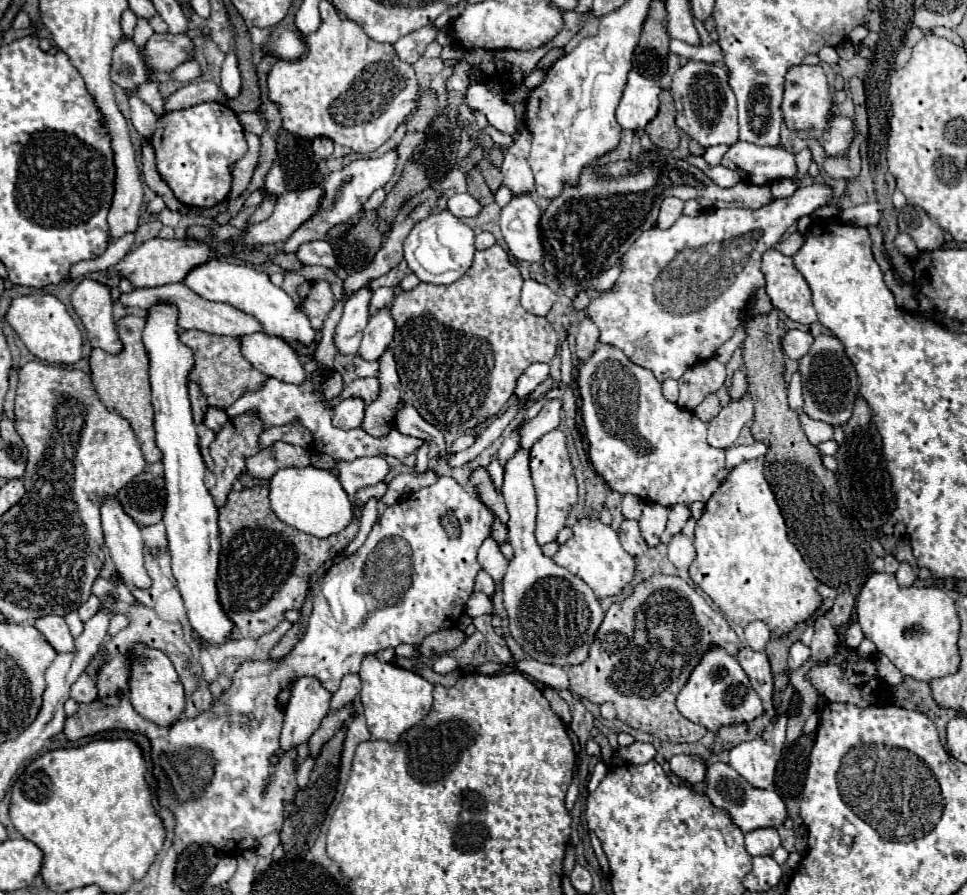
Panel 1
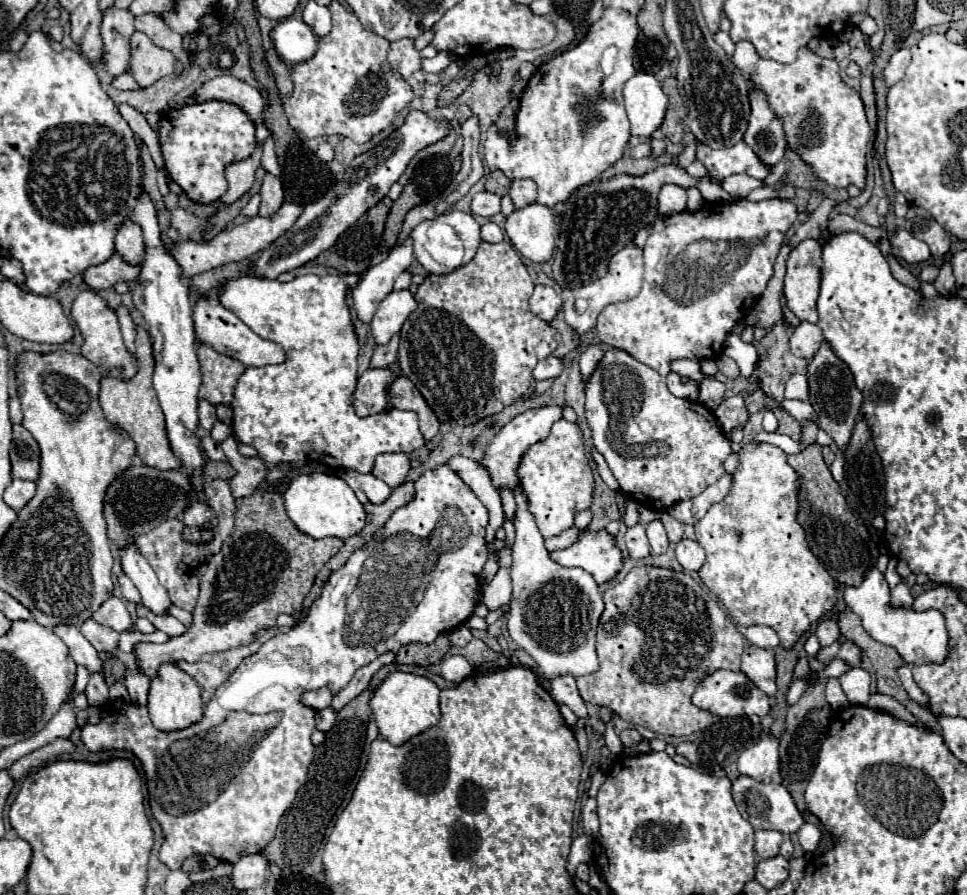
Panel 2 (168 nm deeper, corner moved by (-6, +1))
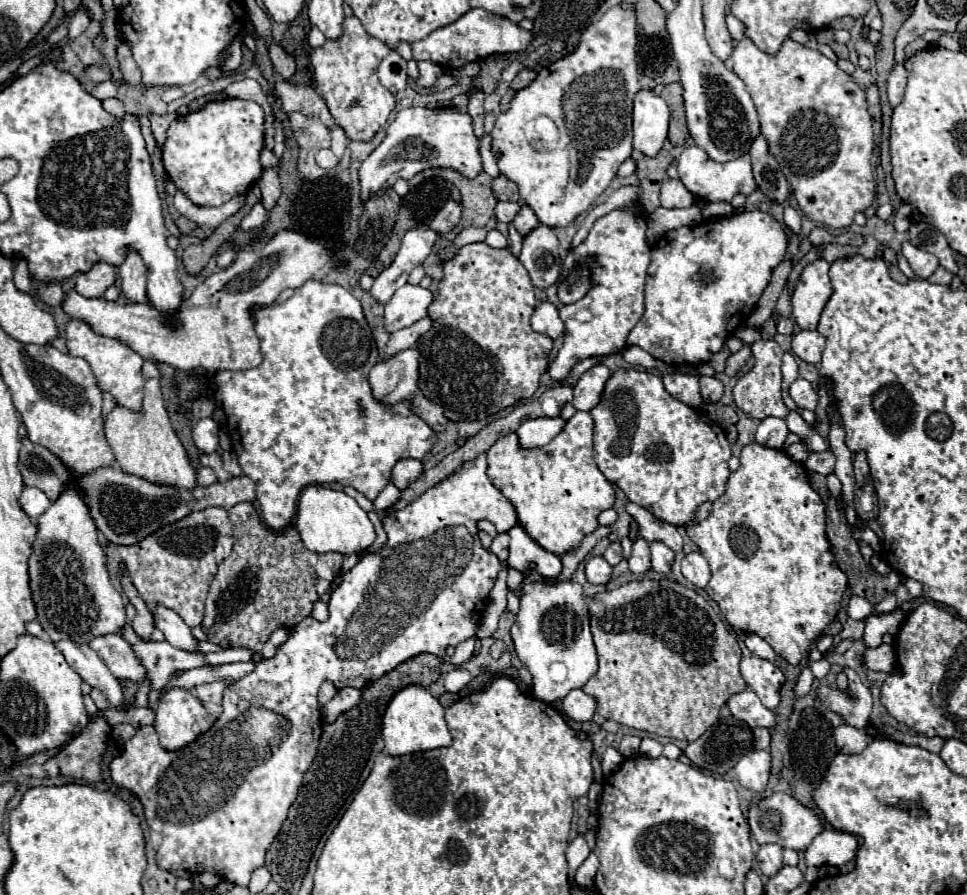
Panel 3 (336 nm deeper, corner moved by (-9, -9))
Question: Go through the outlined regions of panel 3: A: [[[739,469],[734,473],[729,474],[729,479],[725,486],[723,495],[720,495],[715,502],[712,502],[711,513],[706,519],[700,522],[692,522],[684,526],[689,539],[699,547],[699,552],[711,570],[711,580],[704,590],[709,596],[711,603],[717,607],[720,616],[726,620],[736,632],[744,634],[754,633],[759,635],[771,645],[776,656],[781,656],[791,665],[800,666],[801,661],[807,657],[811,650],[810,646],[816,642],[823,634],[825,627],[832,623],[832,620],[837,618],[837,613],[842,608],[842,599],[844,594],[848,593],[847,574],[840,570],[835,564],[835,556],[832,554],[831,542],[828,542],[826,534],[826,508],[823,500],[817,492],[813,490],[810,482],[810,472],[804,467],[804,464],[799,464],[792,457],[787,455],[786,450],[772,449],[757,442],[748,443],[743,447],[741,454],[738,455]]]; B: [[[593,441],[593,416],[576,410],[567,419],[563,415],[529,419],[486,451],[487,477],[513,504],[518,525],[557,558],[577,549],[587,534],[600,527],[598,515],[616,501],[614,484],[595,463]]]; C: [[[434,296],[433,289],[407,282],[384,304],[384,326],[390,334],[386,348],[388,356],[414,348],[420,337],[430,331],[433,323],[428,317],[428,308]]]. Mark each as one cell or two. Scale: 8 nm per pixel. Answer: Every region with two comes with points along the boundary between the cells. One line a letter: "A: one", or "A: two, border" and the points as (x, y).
A: one
B: two, border (566, 419), (558, 433), (547, 444), (540, 446), (522, 446), (517, 432)
C: two, border (427, 316), (423, 316), (408, 326), (399, 328), (390, 334)

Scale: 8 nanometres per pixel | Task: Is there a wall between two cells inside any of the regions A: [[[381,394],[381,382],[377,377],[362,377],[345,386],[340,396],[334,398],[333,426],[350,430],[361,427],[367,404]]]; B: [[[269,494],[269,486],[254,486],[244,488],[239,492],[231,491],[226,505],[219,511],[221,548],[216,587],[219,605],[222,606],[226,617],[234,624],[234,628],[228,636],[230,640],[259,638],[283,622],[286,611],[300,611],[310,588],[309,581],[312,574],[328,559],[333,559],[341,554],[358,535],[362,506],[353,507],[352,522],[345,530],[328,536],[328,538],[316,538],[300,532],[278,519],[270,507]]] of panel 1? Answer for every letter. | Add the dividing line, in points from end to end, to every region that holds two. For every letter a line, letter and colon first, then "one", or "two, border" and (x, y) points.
A: two, border (366, 404), (360, 397), (351, 396), (344, 397), (334, 406)
B: one

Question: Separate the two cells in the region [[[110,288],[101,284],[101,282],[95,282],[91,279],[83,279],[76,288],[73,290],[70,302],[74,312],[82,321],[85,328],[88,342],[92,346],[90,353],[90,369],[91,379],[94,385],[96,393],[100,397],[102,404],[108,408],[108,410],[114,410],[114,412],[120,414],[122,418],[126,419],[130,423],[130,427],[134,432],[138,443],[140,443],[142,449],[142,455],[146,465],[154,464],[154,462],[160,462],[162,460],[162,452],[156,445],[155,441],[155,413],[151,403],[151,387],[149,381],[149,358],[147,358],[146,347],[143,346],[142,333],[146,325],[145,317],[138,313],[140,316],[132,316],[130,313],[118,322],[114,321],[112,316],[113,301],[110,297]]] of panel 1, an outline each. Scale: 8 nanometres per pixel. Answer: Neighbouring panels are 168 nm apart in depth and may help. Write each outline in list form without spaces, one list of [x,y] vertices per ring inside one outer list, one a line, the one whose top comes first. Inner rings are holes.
[[[83,279],[73,290],[70,302],[82,321],[88,342],[93,349],[119,354],[123,344],[112,316],[113,301],[110,288],[91,279]]]
[[[130,313],[117,322],[117,330],[122,341],[123,348],[119,354],[108,354],[104,350],[92,349],[90,353],[90,369],[91,379],[94,385],[96,393],[100,397],[102,404],[108,408],[108,410],[114,410],[114,412],[120,414],[122,418],[126,419],[130,423],[130,427],[134,432],[138,443],[140,443],[142,449],[142,455],[146,465],[154,464],[154,462],[160,462],[162,460],[162,452],[156,445],[155,441],[155,413],[151,403],[151,387],[149,381],[149,358],[147,358],[146,347],[143,346],[142,333],[146,325],[145,317],[138,313],[140,316],[132,316]]]

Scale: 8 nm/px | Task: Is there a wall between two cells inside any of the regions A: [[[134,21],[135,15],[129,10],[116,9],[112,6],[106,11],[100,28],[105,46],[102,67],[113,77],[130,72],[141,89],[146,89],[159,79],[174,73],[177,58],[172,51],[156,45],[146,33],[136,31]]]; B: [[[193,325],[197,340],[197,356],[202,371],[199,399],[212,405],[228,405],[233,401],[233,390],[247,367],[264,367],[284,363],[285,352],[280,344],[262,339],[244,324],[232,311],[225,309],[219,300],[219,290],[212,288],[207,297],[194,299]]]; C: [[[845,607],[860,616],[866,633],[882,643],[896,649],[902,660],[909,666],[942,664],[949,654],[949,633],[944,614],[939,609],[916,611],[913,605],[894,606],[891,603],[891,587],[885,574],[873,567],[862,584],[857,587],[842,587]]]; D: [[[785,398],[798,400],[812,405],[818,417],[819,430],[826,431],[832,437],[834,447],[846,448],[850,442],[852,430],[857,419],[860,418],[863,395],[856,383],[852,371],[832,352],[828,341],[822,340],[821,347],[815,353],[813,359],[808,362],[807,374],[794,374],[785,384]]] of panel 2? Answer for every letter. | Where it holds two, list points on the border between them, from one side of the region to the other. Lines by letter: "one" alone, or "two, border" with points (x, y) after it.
A: two, border (136, 31), (130, 38), (129, 71)
B: two, border (197, 342), (209, 344), (219, 352), (236, 358), (247, 366)
C: one
D: two, border (807, 374), (808, 388), (808, 402)

